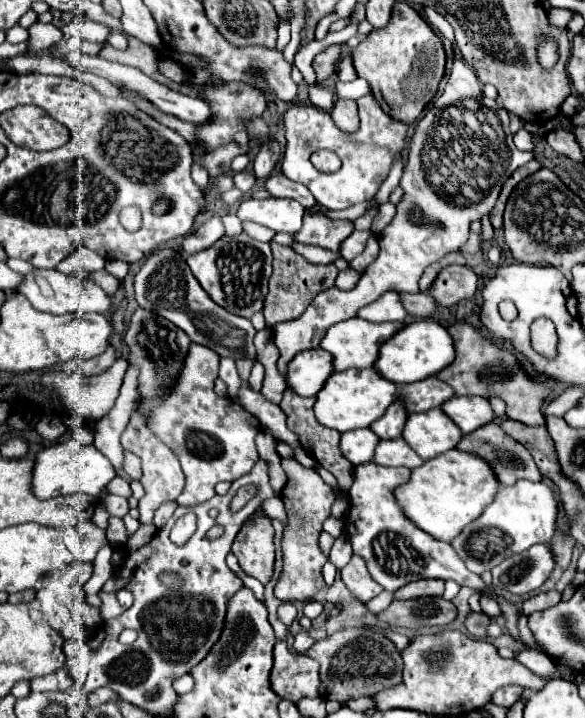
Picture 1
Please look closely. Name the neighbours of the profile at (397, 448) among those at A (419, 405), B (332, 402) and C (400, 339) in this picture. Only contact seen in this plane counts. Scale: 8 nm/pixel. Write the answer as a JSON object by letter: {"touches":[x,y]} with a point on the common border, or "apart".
{"A":"apart","B":"apart","C":"apart"}

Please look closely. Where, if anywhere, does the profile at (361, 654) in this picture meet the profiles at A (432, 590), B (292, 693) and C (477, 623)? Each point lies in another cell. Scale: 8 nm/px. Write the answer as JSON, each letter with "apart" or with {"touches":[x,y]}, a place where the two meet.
{"A":"apart","B":{"touches":[318,670]},"C":"apart"}

